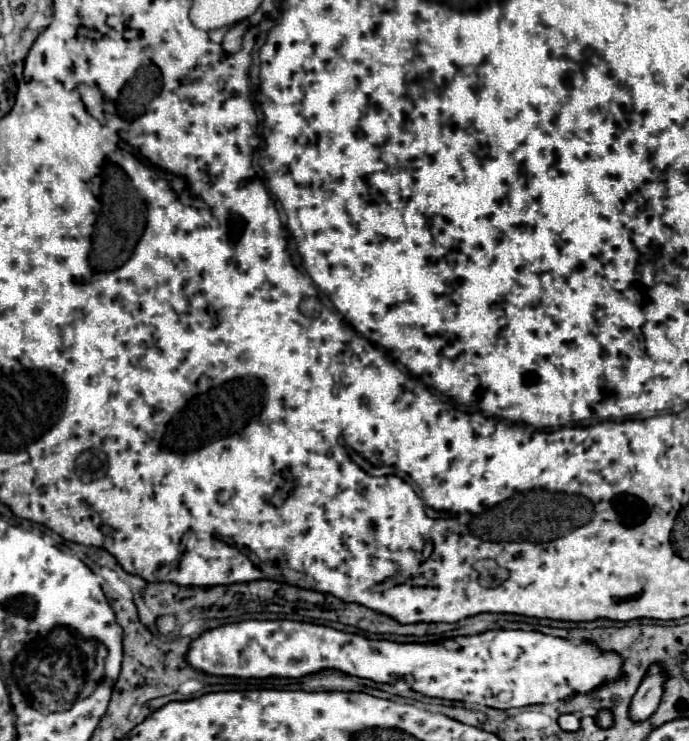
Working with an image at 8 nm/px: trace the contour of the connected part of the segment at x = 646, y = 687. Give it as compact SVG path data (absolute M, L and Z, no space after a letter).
M651 664L651 668L647 670L647 676L643 678L643 682L637 688L637 694L633 696L629 714L633 720L641 722L647 720L659 706L659 700L663 696L663 680L667 680L667 672L663 672L663 668L659 668L659 664Z

